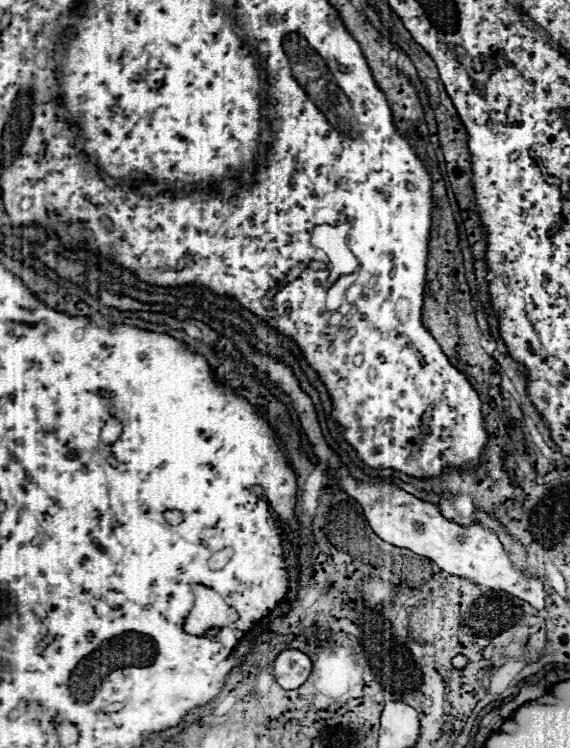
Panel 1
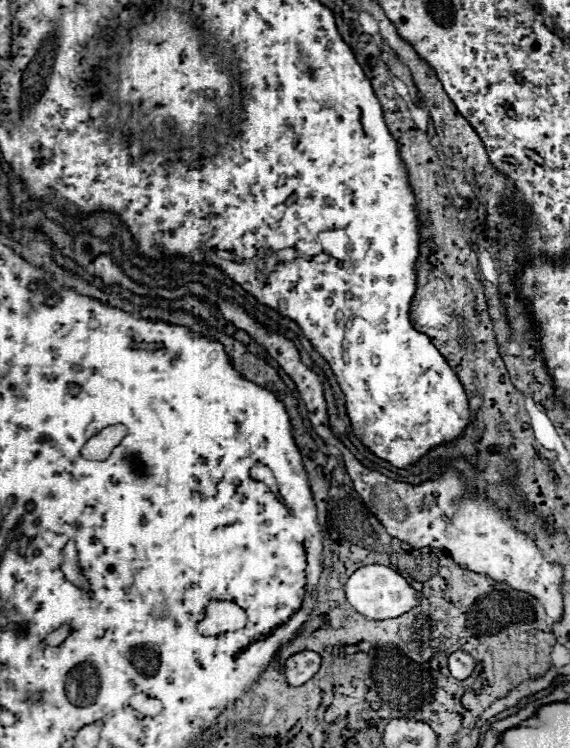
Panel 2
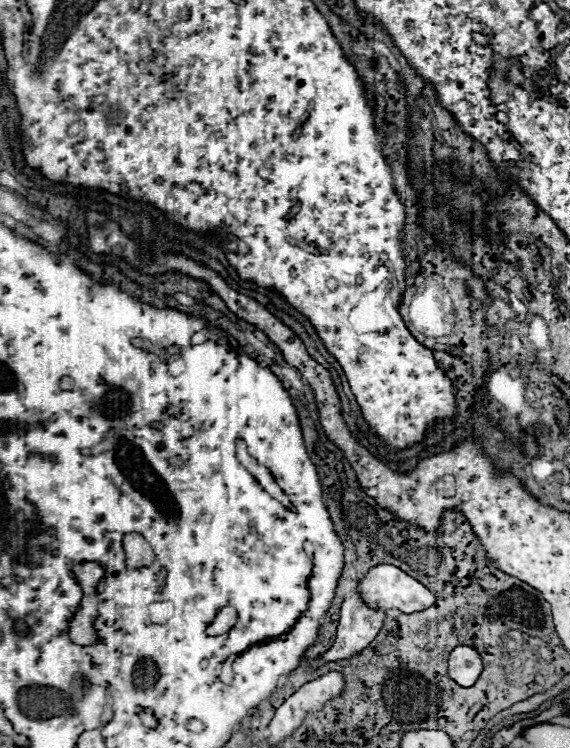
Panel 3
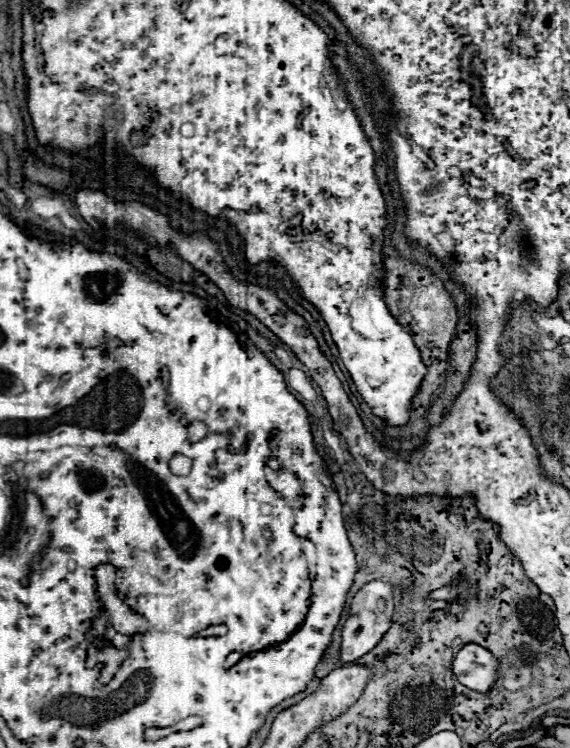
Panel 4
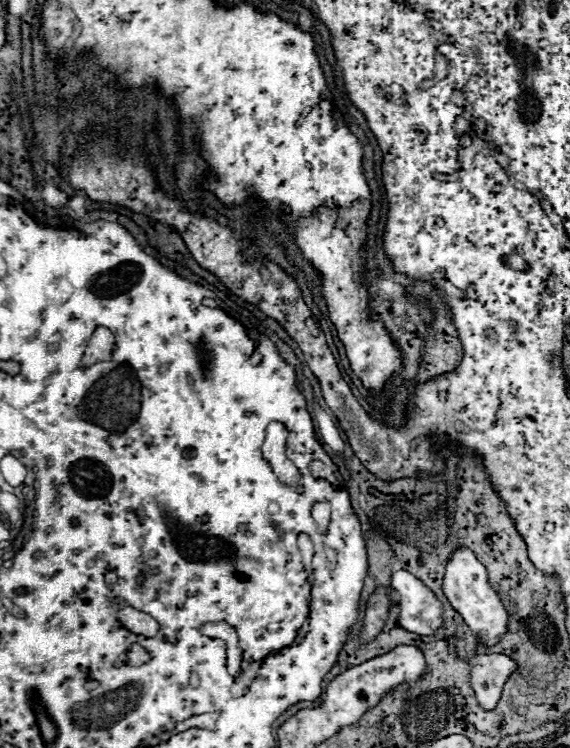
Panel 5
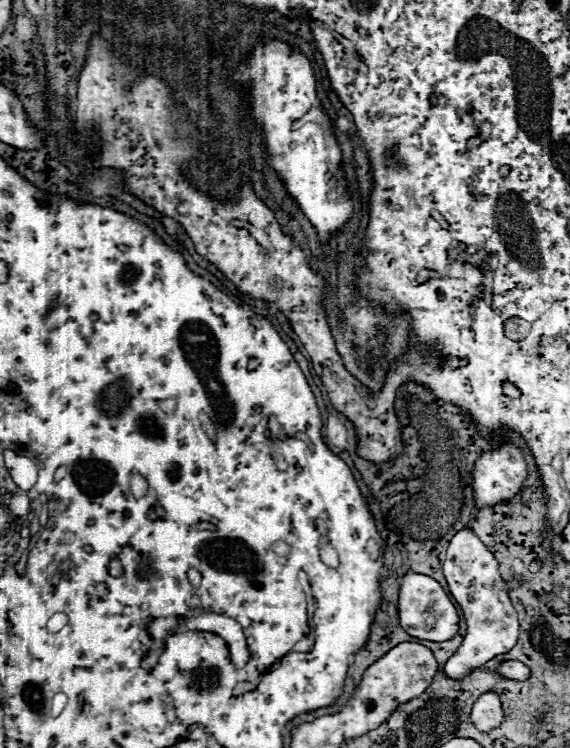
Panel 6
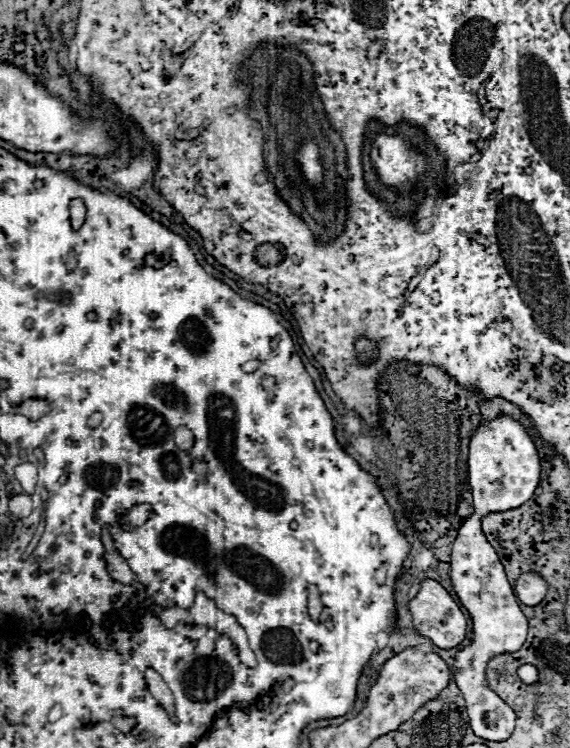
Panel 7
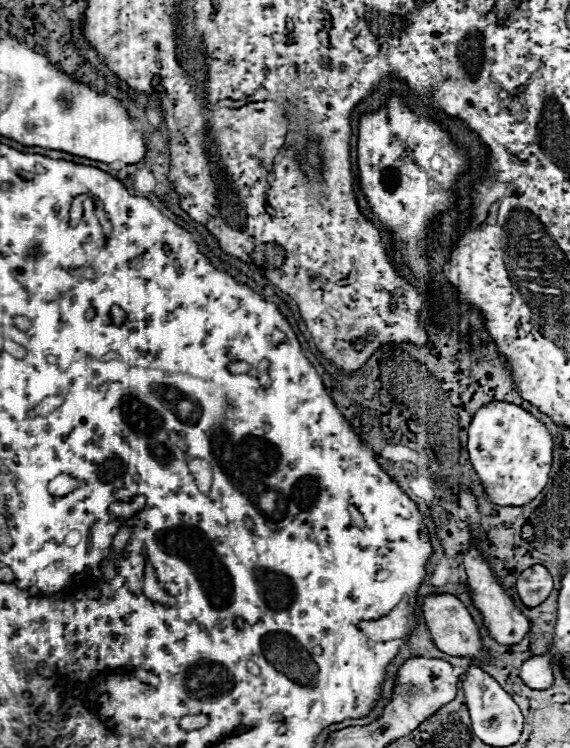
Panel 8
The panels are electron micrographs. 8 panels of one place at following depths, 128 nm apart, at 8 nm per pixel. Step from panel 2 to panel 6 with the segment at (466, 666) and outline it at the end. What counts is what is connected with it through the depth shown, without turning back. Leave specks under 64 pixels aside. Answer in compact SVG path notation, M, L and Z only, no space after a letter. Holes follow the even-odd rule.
M506 660L506 662L502 662L502 664L496 668L496 672L498 672L500 676L504 676L504 678L510 678L510 680L526 680L526 678L530 676L528 666L524 666L524 664L518 662L518 660ZM492 690L484 692L473 705L472 720L474 720L476 728L482 732L488 732L494 726L498 726L502 722L502 718L504 718L504 714L502 714L500 698Z

